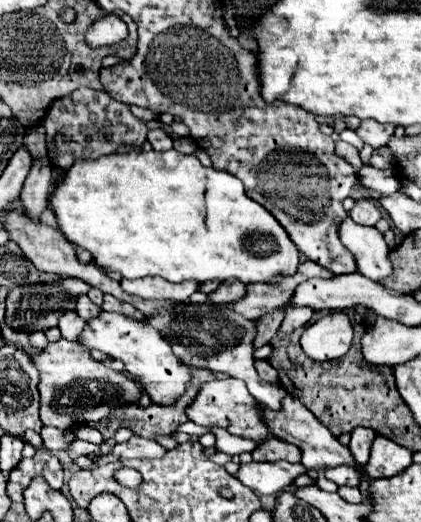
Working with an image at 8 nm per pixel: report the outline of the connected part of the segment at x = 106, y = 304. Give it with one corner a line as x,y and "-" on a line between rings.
105,295
101,309
103,309
103,311
121,311
121,313
125,313
125,309
133,309
133,307
131,307
131,305
127,305
127,303
117,301
117,299
115,299
115,297
111,297
111,295

